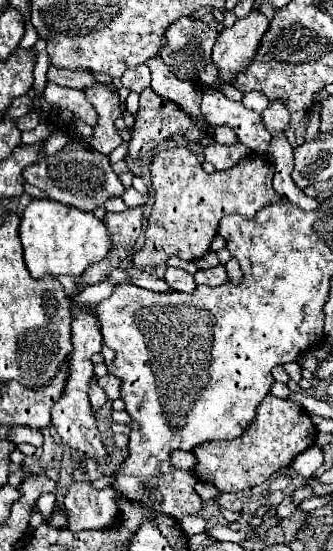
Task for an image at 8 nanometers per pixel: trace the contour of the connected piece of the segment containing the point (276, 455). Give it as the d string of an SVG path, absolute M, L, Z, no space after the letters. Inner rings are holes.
M267 394L257 406L253 424L243 432L243 436L235 440L205 444L193 450L193 454L197 456L197 466L193 468L193 472L199 480L215 484L221 492L241 492L263 484L277 470L289 468L297 454L313 446L315 436L317 430L299 404L289 398Z

